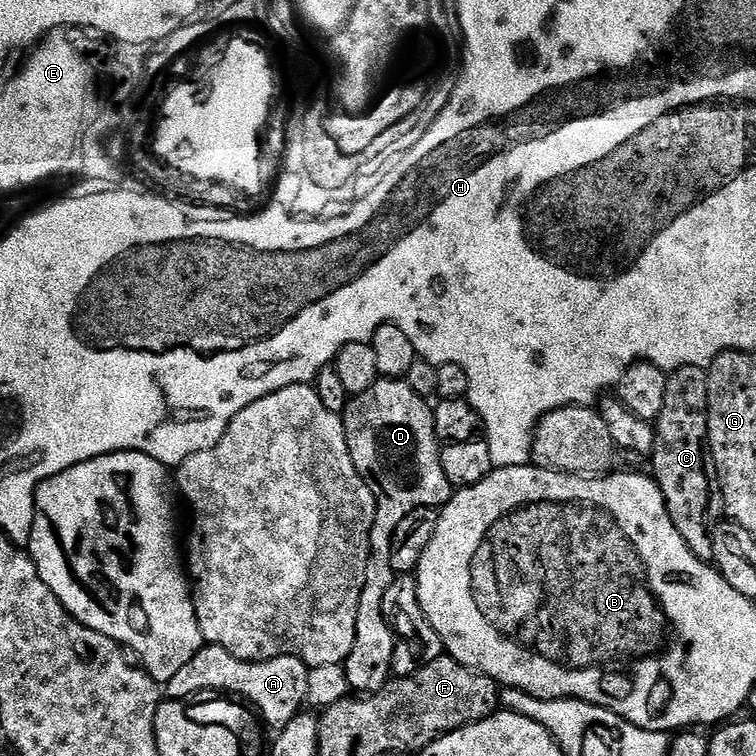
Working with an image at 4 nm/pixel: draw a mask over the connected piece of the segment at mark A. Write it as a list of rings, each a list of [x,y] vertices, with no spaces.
[[[210,644],[198,649],[178,670],[178,674],[168,680],[166,692],[174,700],[193,696],[195,692],[231,694],[251,705],[267,727],[269,724],[273,730],[279,730],[301,715],[306,704],[309,671],[308,665],[296,656],[279,656],[273,660],[243,660],[234,658],[230,650]]]

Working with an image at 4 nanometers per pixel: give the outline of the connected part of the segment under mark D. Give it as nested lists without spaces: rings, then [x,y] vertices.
[[[381,378],[362,394],[351,397],[342,413],[346,442],[350,446],[350,458],[354,458],[354,466],[368,482],[376,499],[376,517],[372,527],[372,552],[368,556],[366,566],[366,582],[362,586],[362,598],[358,602],[358,618],[354,630],[354,646],[345,658],[343,667],[348,679],[349,689],[356,694],[371,694],[382,690],[394,672],[394,661],[397,657],[397,639],[382,610],[382,598],[386,598],[386,590],[390,590],[397,572],[392,568],[392,536],[398,530],[402,518],[414,510],[425,506],[443,506],[452,499],[454,489],[446,478],[446,470],[442,470],[440,457],[441,442],[434,430],[433,405],[414,390],[410,390],[407,379]]]

